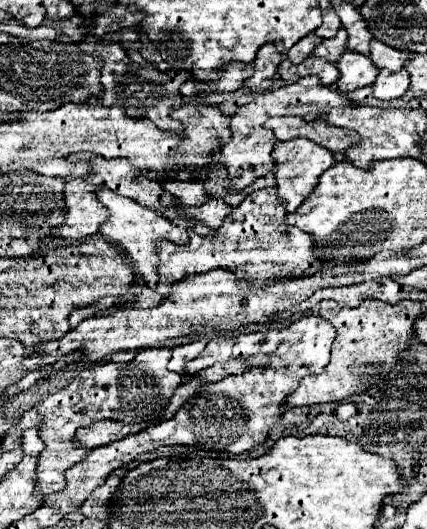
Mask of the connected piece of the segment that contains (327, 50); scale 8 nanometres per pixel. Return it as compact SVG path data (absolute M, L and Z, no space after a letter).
M341 29L341 31L337 33L337 37L325 39L325 41L313 51L313 55L315 55L315 57L321 57L321 59L327 59L327 61L331 61L331 63L337 63L337 59L343 55L345 49L347 49L347 31Z

